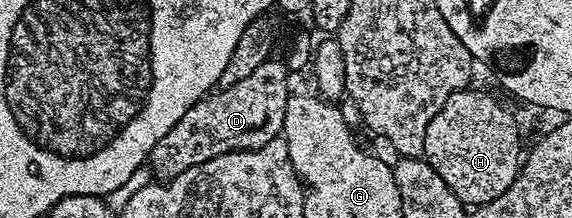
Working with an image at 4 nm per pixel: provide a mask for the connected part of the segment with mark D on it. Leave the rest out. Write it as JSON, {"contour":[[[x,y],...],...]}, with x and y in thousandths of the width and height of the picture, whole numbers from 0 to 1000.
{"contour":[[[472,266],[458,284],[442,339],[430,344],[421,376],[399,404],[385,399],[323,505],[316,560],[267,670],[260,720],[260,766],[269,821],[290,835],[309,798],[323,798],[365,725],[379,725],[402,697],[427,697],[437,679],[463,670],[463,651],[490,638],[500,541],[500,477],[505,326],[493,271]]]}

